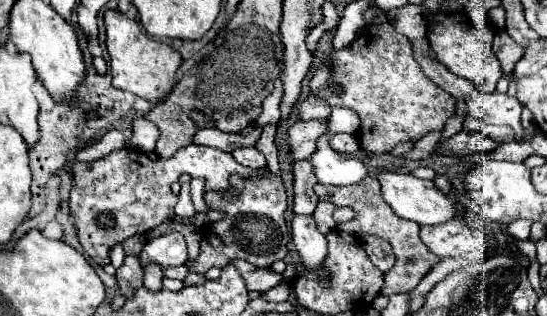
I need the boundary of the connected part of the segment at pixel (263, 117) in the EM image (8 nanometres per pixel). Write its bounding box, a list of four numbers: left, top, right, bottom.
[254,79,282,129]

